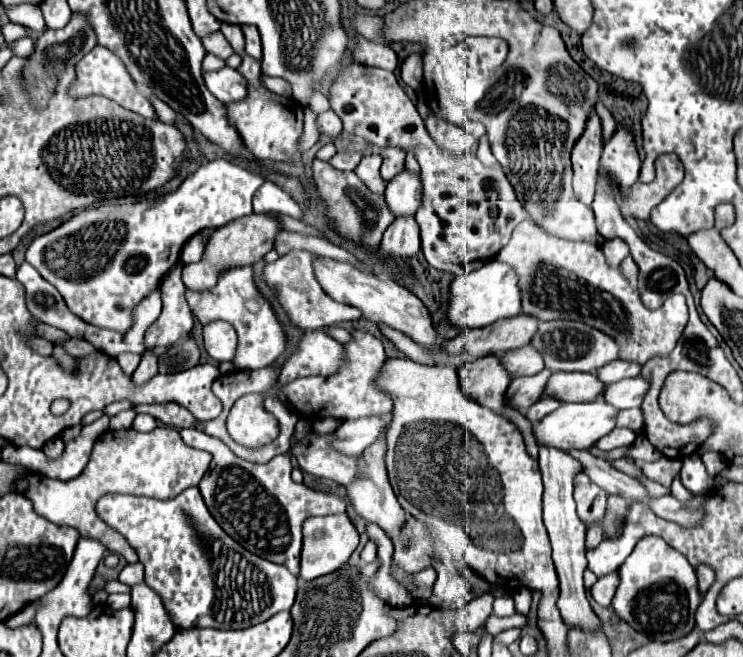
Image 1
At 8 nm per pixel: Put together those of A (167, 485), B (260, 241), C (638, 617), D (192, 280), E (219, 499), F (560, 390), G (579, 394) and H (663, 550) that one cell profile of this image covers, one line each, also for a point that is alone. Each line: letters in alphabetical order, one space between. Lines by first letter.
A
B D
C H
E
F G

